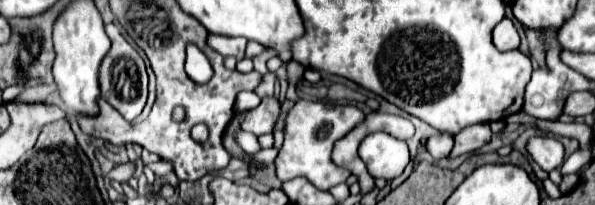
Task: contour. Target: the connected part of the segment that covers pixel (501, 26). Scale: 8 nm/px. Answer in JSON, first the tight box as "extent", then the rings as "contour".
{"extent":[494,18,520,52],"contour":[[[504,18],[498,22],[498,26],[494,28],[494,46],[500,52],[508,52],[508,50],[518,50],[520,48],[520,34],[516,24],[510,18]]]}

